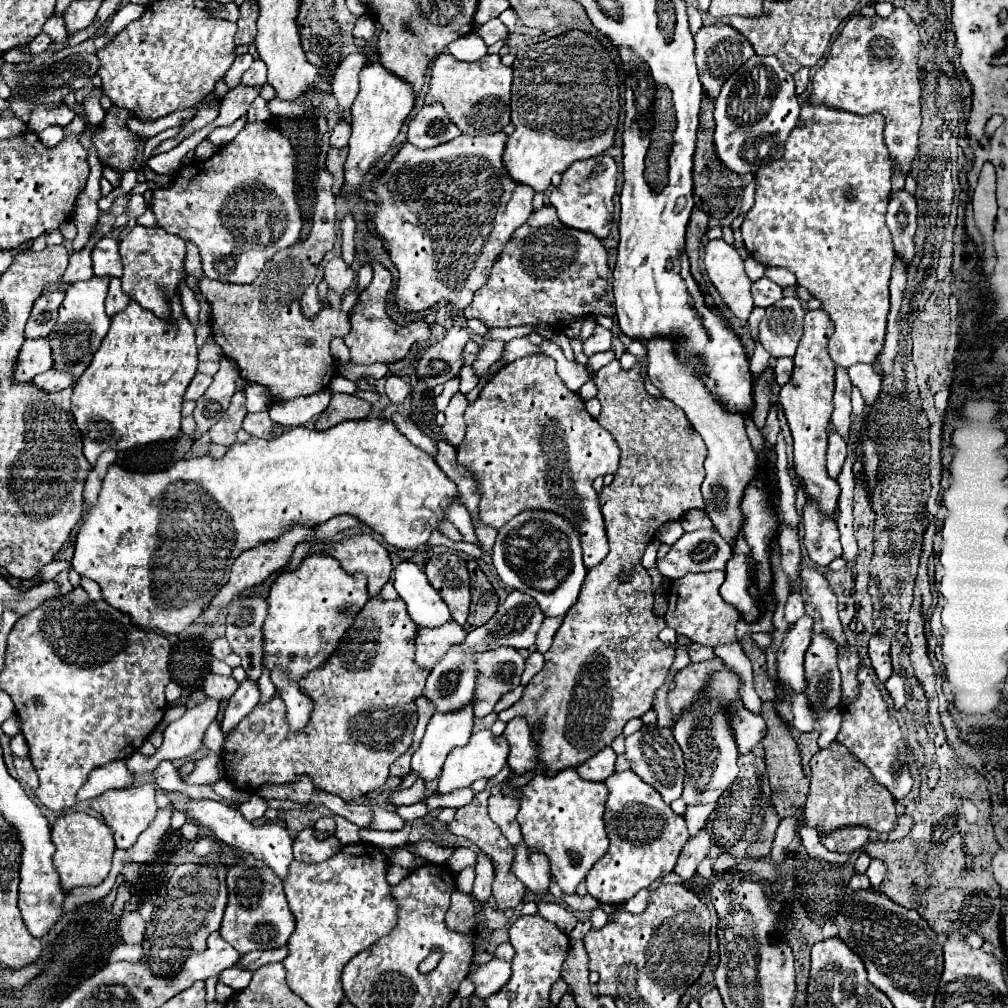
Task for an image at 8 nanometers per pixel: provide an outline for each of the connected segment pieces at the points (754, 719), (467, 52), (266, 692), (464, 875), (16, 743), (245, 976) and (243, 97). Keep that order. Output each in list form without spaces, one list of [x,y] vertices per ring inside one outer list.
[[[740,702],[740,716],[736,716],[736,720],[732,720],[732,732],[736,732],[738,754],[746,756],[764,738],[766,722],[760,714],[750,712],[744,706],[744,702]]]
[[[472,32],[468,36],[462,36],[458,40],[454,40],[450,46],[448,46],[450,54],[458,60],[464,60],[464,62],[476,62],[480,58],[484,58],[488,54],[488,48],[486,44],[474,36]]]
[[[264,665],[262,674],[258,680],[258,687],[260,691],[259,703],[261,704],[267,703],[275,695],[276,689],[270,680],[270,672]]]
[[[464,868],[458,876],[458,890],[470,894],[472,892],[472,882],[474,882],[474,868]]]
[[[16,734],[12,740],[10,740],[10,750],[14,756],[18,758],[28,758],[28,744],[24,740],[22,734]]]
[[[232,966],[230,970],[224,970],[220,976],[218,976],[218,982],[222,984],[228,984],[230,988],[246,988],[248,982],[250,982],[252,974],[248,970],[238,970],[236,966]]]
[[[240,85],[233,90],[230,90],[222,100],[220,106],[220,114],[218,118],[210,124],[210,128],[216,126],[230,126],[234,124],[238,118],[242,118],[248,112],[248,106],[252,104],[252,100],[260,94],[260,86],[243,87]]]

